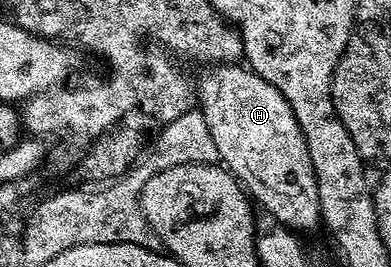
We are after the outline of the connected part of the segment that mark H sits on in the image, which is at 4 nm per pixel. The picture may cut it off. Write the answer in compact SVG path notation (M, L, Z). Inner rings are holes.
M213 63L208 66L209 69L201 77L201 82L195 85L195 101L199 106L203 119L207 119L207 131L211 131L211 139L215 139L215 151L217 152L220 164L228 169L238 181L241 182L246 193L258 206L262 205L271 216L274 217L278 226L302 231L301 229L313 229L316 225L322 224L321 208L319 207L319 187L315 183L315 167L311 163L311 155L307 152L307 139L303 139L303 131L283 95L267 79L263 79L259 74L241 63Z

